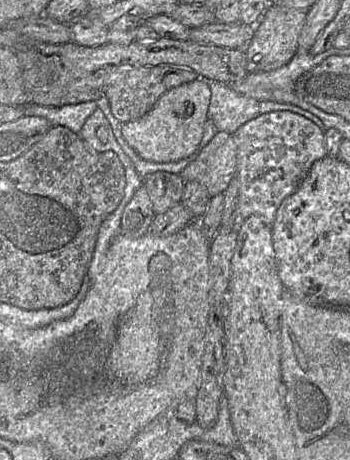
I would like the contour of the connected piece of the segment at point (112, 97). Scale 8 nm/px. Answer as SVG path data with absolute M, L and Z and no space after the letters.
M122 65L112 68L106 74L103 96L109 102L112 115L121 123L132 122L146 115L167 91L199 76L189 68L171 65L134 67Z

